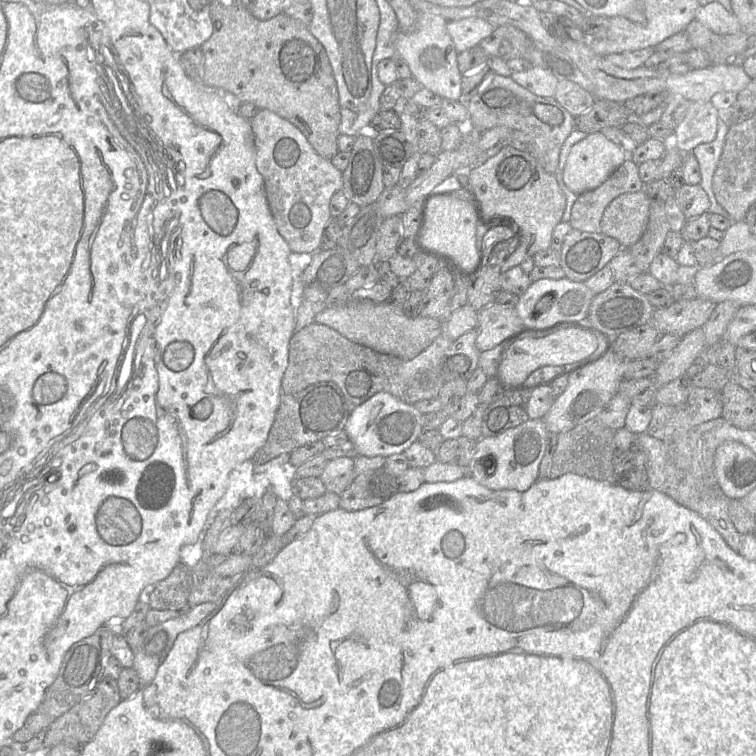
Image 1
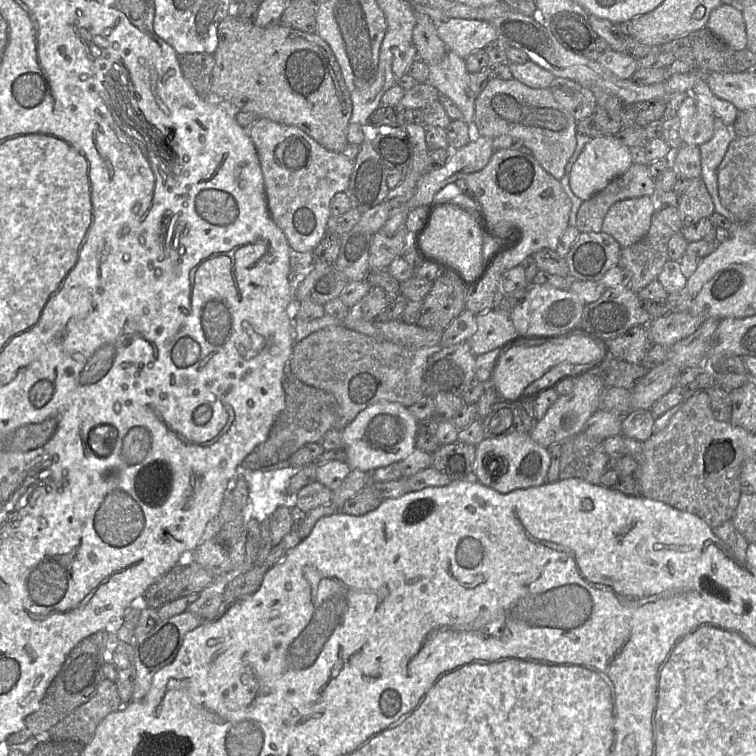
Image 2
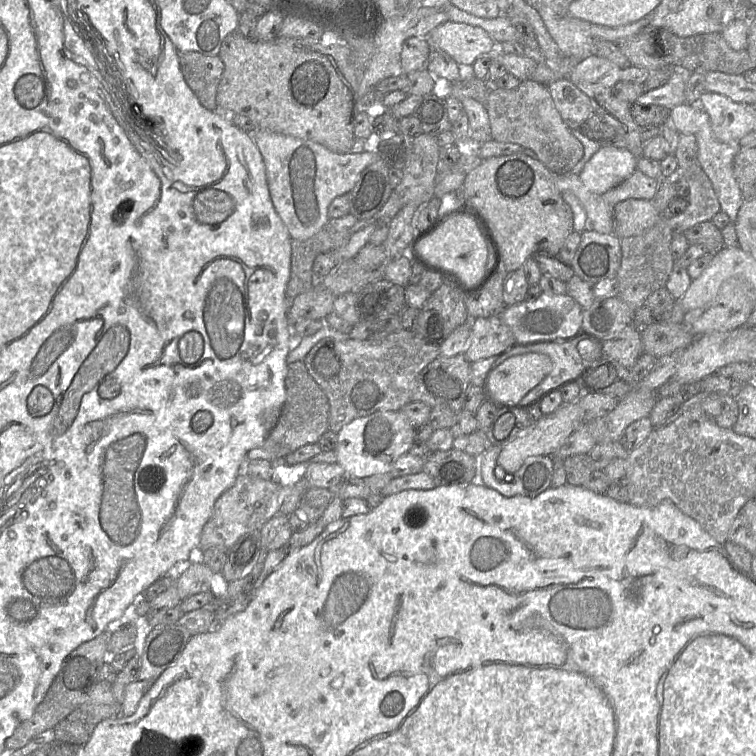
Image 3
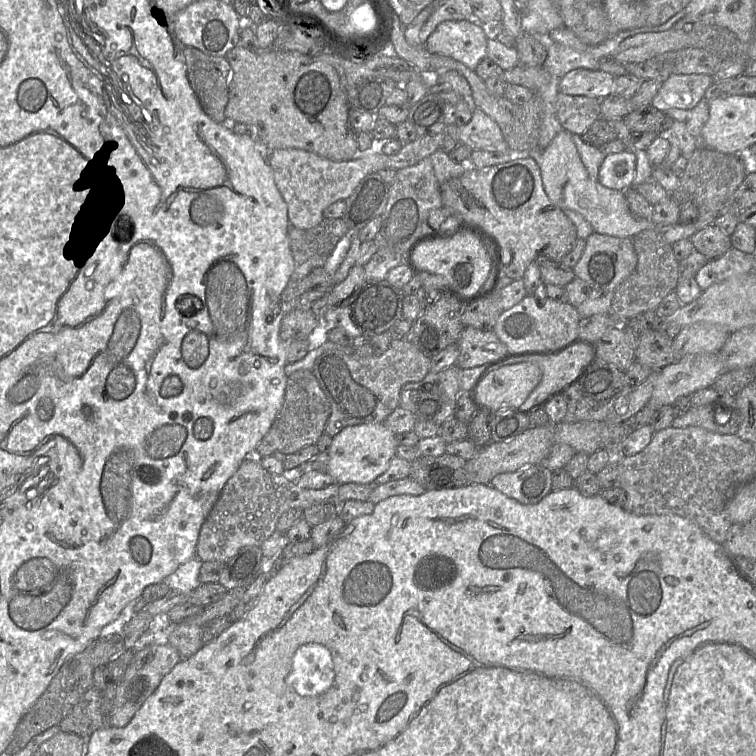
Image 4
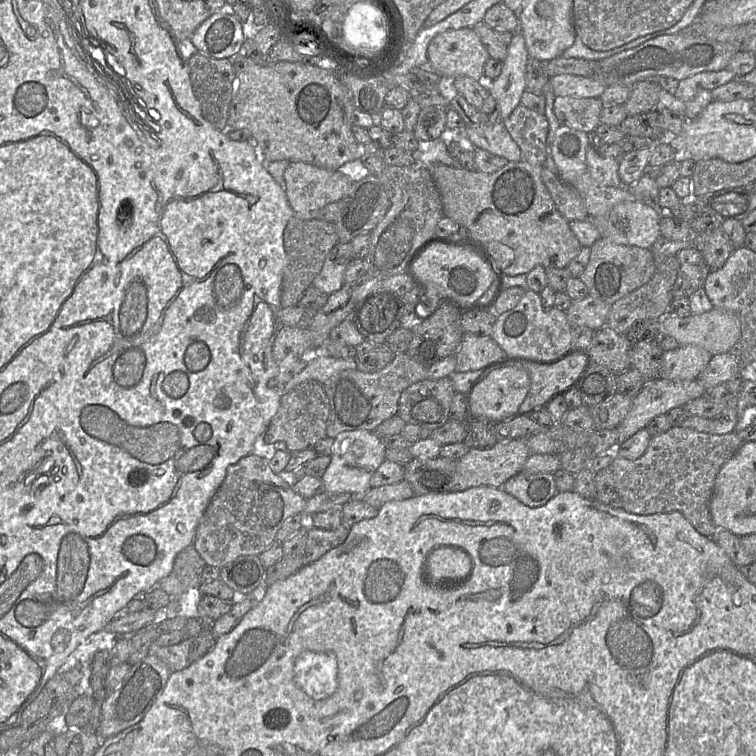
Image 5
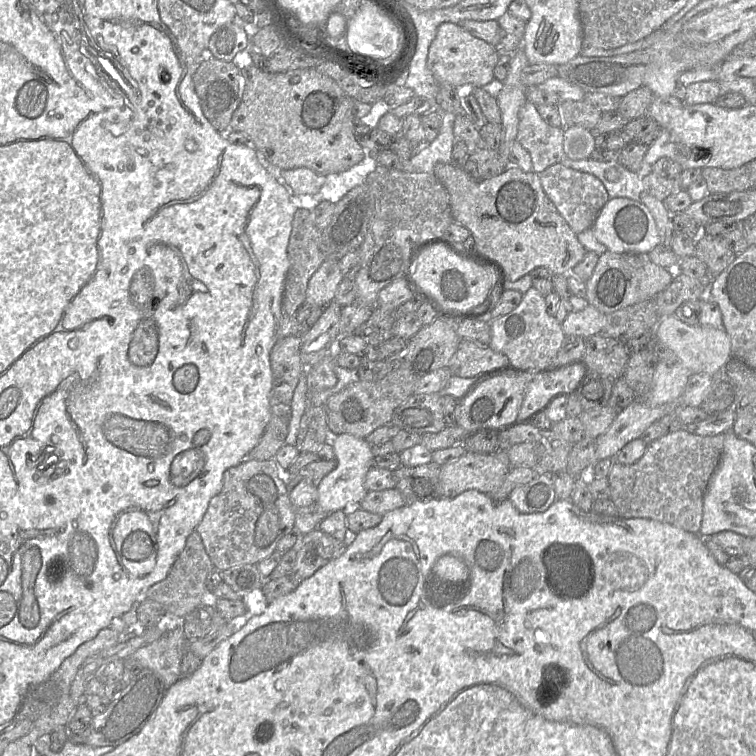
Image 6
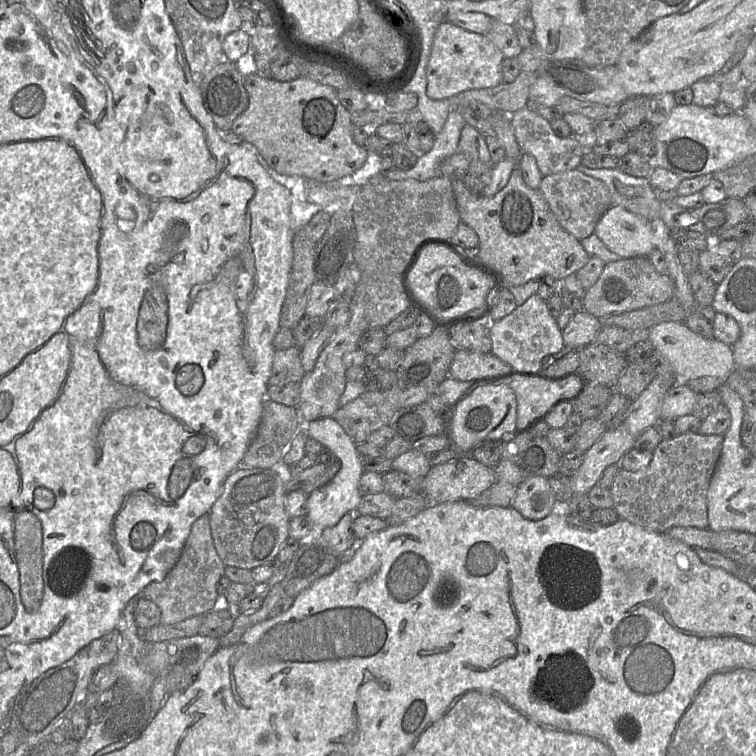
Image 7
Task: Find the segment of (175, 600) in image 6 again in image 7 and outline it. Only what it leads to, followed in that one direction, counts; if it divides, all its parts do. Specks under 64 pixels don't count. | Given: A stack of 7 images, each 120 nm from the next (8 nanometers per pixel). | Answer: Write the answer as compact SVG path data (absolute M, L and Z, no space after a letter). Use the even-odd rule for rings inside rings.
M209 514L199 517L193 524L182 553L175 566L160 582L148 584L140 596L153 601L161 610L160 624L170 625L214 609L217 584L224 576L225 565L220 559L211 535Z

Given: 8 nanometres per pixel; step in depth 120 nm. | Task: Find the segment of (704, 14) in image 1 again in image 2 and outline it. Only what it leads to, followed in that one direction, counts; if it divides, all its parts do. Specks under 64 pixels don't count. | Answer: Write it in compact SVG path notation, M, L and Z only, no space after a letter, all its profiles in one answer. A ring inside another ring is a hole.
M722 4L714 9L706 28L734 50L743 50L747 47L745 22L738 5Z

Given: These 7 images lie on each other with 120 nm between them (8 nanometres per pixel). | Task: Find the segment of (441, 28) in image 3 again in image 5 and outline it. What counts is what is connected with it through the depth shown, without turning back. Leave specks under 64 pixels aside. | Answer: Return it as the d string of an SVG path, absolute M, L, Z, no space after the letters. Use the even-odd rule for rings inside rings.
M473 27L448 29L429 43L428 67L445 80L470 77L484 81L483 68L490 58Z

